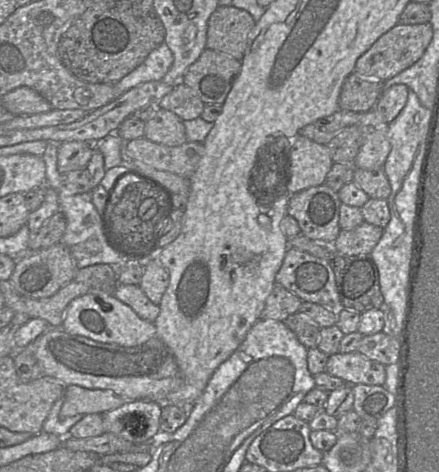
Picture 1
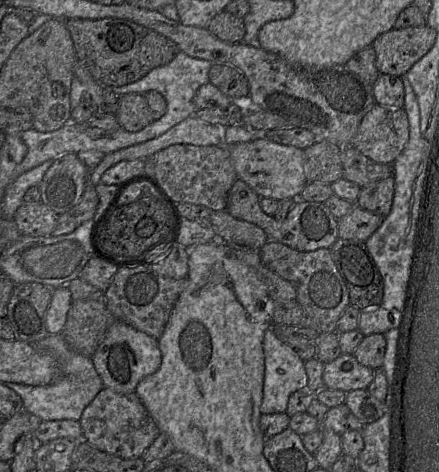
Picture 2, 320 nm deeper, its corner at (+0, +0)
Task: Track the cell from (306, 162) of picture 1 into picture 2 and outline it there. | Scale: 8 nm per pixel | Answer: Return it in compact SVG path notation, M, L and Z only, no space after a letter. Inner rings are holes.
M259 138L228 146L237 179L245 182L260 198L298 199L308 184L304 150Z

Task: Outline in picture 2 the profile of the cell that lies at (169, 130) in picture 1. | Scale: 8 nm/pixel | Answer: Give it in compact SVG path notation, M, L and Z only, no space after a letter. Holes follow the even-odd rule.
M144 94L119 96L115 116L120 128L128 132L138 132L154 121Z

